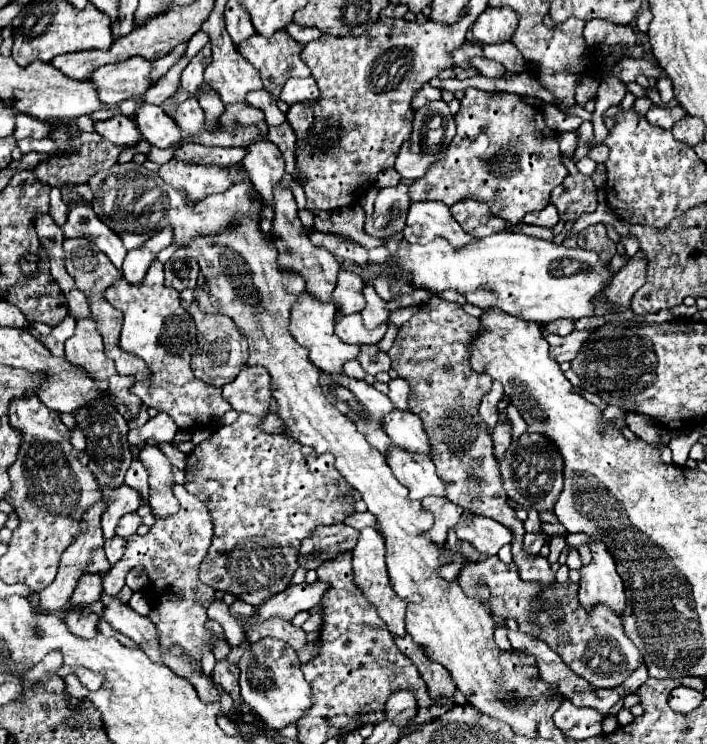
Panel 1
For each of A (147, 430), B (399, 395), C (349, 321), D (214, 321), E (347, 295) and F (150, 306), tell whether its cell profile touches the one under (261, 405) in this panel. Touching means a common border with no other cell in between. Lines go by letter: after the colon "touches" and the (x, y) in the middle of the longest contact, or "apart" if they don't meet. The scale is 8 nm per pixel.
A: apart
B: apart
C: apart
D: touches (234, 378)
E: apart
F: touches (225, 398)

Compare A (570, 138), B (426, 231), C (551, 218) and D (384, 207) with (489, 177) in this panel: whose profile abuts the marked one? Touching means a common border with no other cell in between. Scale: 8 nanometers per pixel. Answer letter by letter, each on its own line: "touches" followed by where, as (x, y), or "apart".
A: touches (558, 146)
B: touches (432, 200)
C: touches (534, 211)
D: touches (408, 195)

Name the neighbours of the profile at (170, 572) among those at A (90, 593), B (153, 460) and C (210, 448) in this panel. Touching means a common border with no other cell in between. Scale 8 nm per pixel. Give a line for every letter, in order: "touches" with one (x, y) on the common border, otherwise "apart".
A: touches (101, 584)
B: touches (177, 502)
C: touches (211, 539)

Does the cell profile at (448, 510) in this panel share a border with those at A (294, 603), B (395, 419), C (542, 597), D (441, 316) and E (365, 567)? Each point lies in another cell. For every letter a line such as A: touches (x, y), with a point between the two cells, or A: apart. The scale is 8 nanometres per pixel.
A: apart
B: apart
C: apart
D: touches (455, 503)
E: apart

